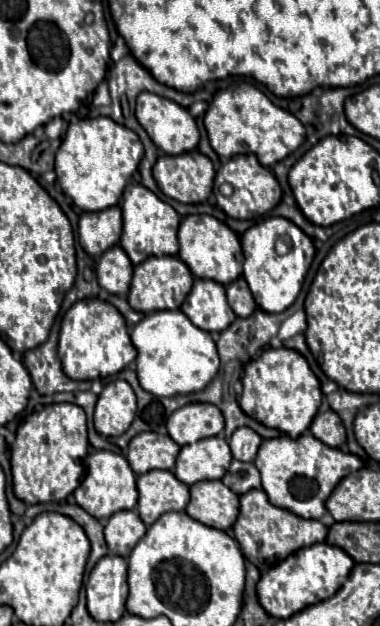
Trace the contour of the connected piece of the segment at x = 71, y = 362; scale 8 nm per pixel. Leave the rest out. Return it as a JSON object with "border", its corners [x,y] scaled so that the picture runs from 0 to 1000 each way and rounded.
{"border":[[[245,474],[203,481],[171,500],[155,532],[155,570],[182,605],[245,609],[324,593],[361,570],[361,558],[339,542],[324,503],[292,484]]]}

